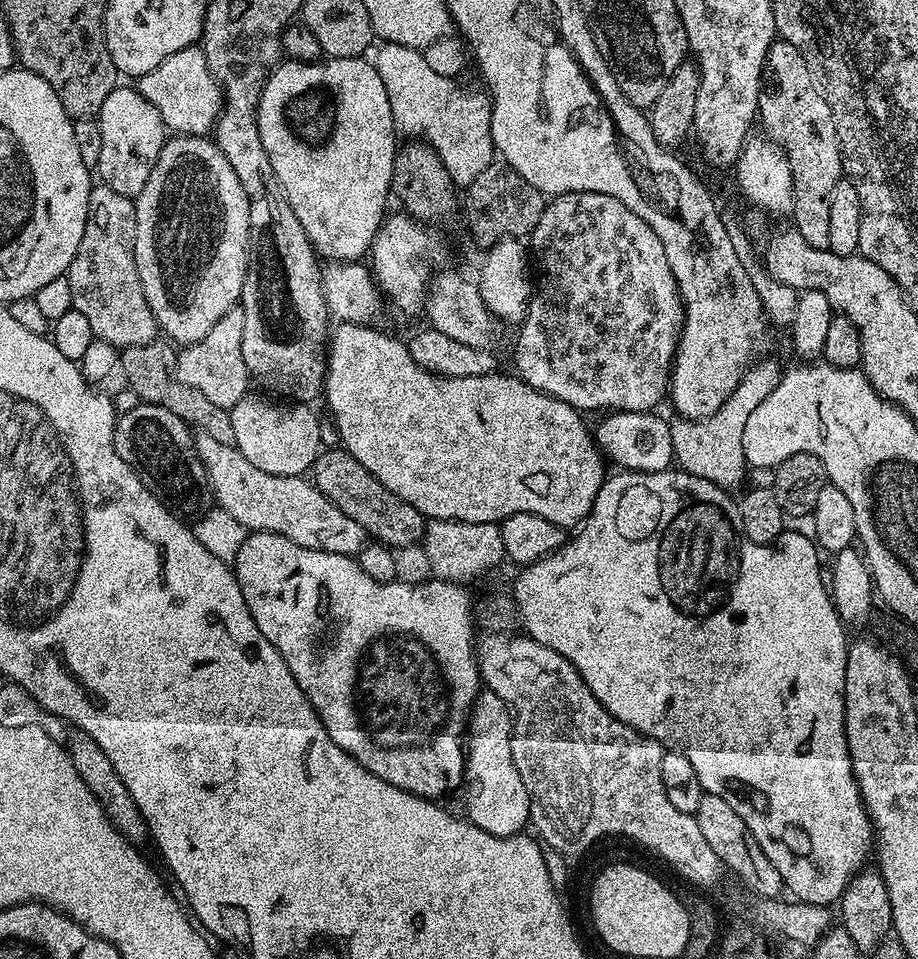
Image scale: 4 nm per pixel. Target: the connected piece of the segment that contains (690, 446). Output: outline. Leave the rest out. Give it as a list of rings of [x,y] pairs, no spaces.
[[[756,362],[740,377],[740,385],[726,398],[726,402],[714,414],[704,420],[685,420],[676,418],[671,421],[672,450],[674,460],[683,471],[691,476],[706,478],[719,488],[733,490],[744,480],[744,431],[748,419],[760,408],[760,403],[771,397],[774,386],[778,386],[782,368],[776,364]]]

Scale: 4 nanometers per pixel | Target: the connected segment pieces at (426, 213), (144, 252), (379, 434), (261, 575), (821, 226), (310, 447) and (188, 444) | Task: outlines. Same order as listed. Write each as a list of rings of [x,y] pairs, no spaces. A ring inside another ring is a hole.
[[[427,142],[404,143],[399,145],[394,158],[391,195],[400,199],[404,207],[401,209],[412,219],[419,220],[425,226],[436,226],[432,224],[442,223],[458,208],[457,185],[453,184],[446,166],[442,166],[442,158],[438,158],[438,154]]]
[[[176,134],[165,139],[158,162],[134,203],[134,258],[159,331],[176,346],[198,342],[226,310],[237,307],[242,294],[250,234],[246,190],[215,142]]]
[[[340,322],[331,329],[330,339],[326,345],[326,371],[324,374],[323,399],[328,399],[328,408],[332,411],[331,419],[336,425],[340,436],[339,443],[344,451],[348,452],[386,490],[390,490],[398,498],[402,498],[410,506],[414,506],[428,520],[457,520],[467,524],[499,524],[507,516],[519,512],[538,514],[538,518],[546,518],[546,522],[554,522],[559,528],[565,530],[575,529],[583,524],[594,506],[594,498],[598,498],[598,490],[604,485],[606,471],[604,472],[605,457],[598,447],[590,428],[584,425],[584,420],[577,409],[571,408],[566,402],[558,398],[539,392],[537,388],[530,387],[525,380],[515,374],[500,376],[499,371],[491,372],[478,378],[450,378],[449,376],[436,376],[427,372],[414,358],[410,358],[407,343],[402,339],[395,340],[384,332],[379,332],[376,326],[367,324],[349,324]]]
[[[249,531],[249,533],[248,533],[248,537],[247,537],[247,538],[246,538],[246,542],[242,542],[242,548],[241,548],[241,549],[240,549],[240,550],[238,550],[238,554],[237,554],[237,555],[236,555],[236,559],[235,559],[235,561],[234,561],[234,571],[235,571],[235,574],[236,574],[236,581],[237,581],[237,582],[238,582],[238,586],[239,586],[239,587],[240,587],[240,589],[241,589],[241,590],[242,590],[242,598],[246,598],[246,606],[247,606],[247,607],[248,607],[248,609],[249,609],[249,610],[250,610],[250,618],[254,618],[254,622],[255,622],[255,623],[256,623],[256,625],[257,625],[257,626],[258,626],[258,630],[262,630],[262,634],[263,634],[263,635],[264,635],[264,637],[265,637],[265,638],[266,638],[266,642],[270,642],[270,646],[274,646],[274,650],[278,650],[278,654],[282,654],[282,658],[283,658],[283,659],[284,659],[284,661],[285,661],[285,662],[286,662],[286,666],[287,666],[287,667],[288,667],[288,669],[289,669],[289,670],[290,670],[290,674],[294,674],[294,678],[295,678],[295,679],[296,679],[296,681],[297,681],[297,682],[298,682],[298,686],[299,686],[299,687],[300,687],[300,689],[302,689],[302,691],[304,691],[304,693],[305,693],[305,694],[306,694],[306,698],[307,698],[307,699],[308,699],[308,701],[310,701],[310,703],[312,703],[312,705],[313,705],[313,706],[314,706],[314,710],[315,710],[315,711],[316,711],[316,713],[317,713],[317,714],[318,714],[318,718],[319,718],[319,719],[320,719],[320,721],[321,721],[321,722],[322,722],[322,726],[326,726],[326,734],[330,734],[330,738],[331,738],[331,739],[332,739],[332,740],[333,740],[333,742],[334,742],[334,743],[335,743],[335,744],[336,744],[336,745],[338,745],[338,746],[339,746],[339,747],[340,747],[340,748],[341,748],[341,749],[342,749],[342,750],[346,750],[346,751],[347,751],[347,752],[349,752],[349,753],[350,753],[350,754],[351,754],[351,755],[352,755],[352,756],[353,756],[353,758],[355,758],[355,760],[356,760],[356,761],[358,761],[358,762],[359,762],[359,763],[360,763],[360,764],[361,764],[361,766],[362,766],[362,767],[363,767],[363,768],[365,768],[365,770],[367,770],[367,772],[369,772],[369,773],[370,773],[370,774],[374,774],[374,775],[375,775],[375,776],[377,776],[377,777],[378,777],[378,778],[382,778],[382,779],[383,779],[383,780],[385,780],[385,781],[386,781],[386,782],[390,782],[390,783],[391,783],[391,784],[393,784],[393,785],[394,785],[394,786],[398,786],[398,787],[399,787],[399,788],[401,788],[401,789],[402,789],[402,790],[406,790],[406,791],[407,791],[407,792],[409,792],[409,793],[410,793],[410,794],[414,794],[414,795],[415,795],[415,796],[422,796],[422,797],[425,797],[425,798],[440,798],[440,797],[436,797],[436,796],[440,796],[440,795],[442,795],[442,794],[443,794],[443,792],[444,792],[444,791],[448,791],[448,792],[452,792],[452,791],[454,791],[454,790],[455,790],[455,788],[456,788],[456,787],[458,787],[458,786],[459,786],[459,784],[460,784],[460,787],[461,787],[461,785],[463,785],[463,784],[464,784],[464,783],[465,783],[465,780],[466,780],[466,725],[467,725],[467,723],[468,723],[468,721],[469,721],[469,719],[470,719],[470,713],[471,713],[471,711],[472,711],[472,706],[473,706],[473,704],[475,704],[475,703],[476,703],[476,696],[477,696],[477,695],[478,695],[478,694],[479,694],[479,692],[480,692],[480,691],[482,691],[482,681],[481,681],[481,679],[480,679],[480,665],[479,665],[479,663],[478,663],[478,648],[477,648],[477,645],[476,645],[476,644],[475,644],[475,643],[474,643],[474,636],[473,636],[473,640],[472,640],[472,628],[473,628],[473,629],[474,629],[474,600],[473,600],[473,597],[471,597],[471,598],[470,598],[470,597],[468,597],[468,592],[467,592],[467,590],[466,590],[466,589],[464,589],[464,588],[467,588],[467,587],[465,587],[465,585],[464,585],[464,584],[463,584],[463,583],[460,583],[460,582],[453,582],[453,581],[451,581],[451,580],[441,580],[441,579],[439,579],[439,578],[428,578],[428,581],[426,581],[426,582],[425,582],[425,584],[416,584],[416,585],[412,585],[412,584],[400,584],[400,583],[401,583],[401,581],[400,581],[400,580],[399,580],[399,579],[395,579],[395,580],[392,580],[392,581],[390,581],[390,582],[389,582],[389,584],[383,584],[383,583],[382,583],[382,582],[374,582],[374,578],[370,578],[370,574],[366,574],[366,573],[365,573],[365,572],[364,572],[364,571],[363,571],[363,570],[362,570],[362,566],[361,566],[361,565],[360,565],[360,564],[359,564],[359,562],[357,562],[357,561],[356,561],[356,560],[355,560],[355,559],[353,559],[353,557],[351,557],[351,556],[343,556],[343,555],[342,555],[342,554],[330,554],[330,553],[329,553],[329,552],[323,552],[323,551],[322,551],[322,550],[310,550],[310,549],[309,549],[309,548],[307,548],[307,547],[306,547],[306,546],[298,546],[298,542],[290,542],[290,538],[282,538],[282,534],[270,534],[270,533],[269,533],[269,532],[253,532],[253,531]]]
[[[779,38],[773,40],[770,50],[764,59],[764,74],[760,82],[758,98],[758,124],[763,135],[775,140],[784,150],[784,157],[790,162],[792,171],[792,214],[791,223],[796,232],[810,242],[815,248],[827,248],[830,242],[830,194],[834,194],[834,186],[842,178],[842,159],[840,142],[836,139],[836,123],[832,117],[826,98],[816,86],[810,70],[806,66],[806,58],[790,42]]]
[[[249,394],[230,409],[236,439],[234,447],[250,458],[258,470],[266,470],[266,474],[304,476],[322,451],[319,440],[321,421],[308,409],[311,407],[307,403],[272,400]]]
[[[143,402],[133,405],[129,412],[121,411],[116,422],[114,450],[118,458],[136,471],[138,478],[155,496],[175,506],[177,516],[195,517],[201,509],[213,503],[214,497],[212,489],[208,487],[206,470],[196,454],[193,429],[182,418],[178,418],[178,414],[170,414],[170,410],[162,406]],[[191,488],[188,504],[180,504]]]

